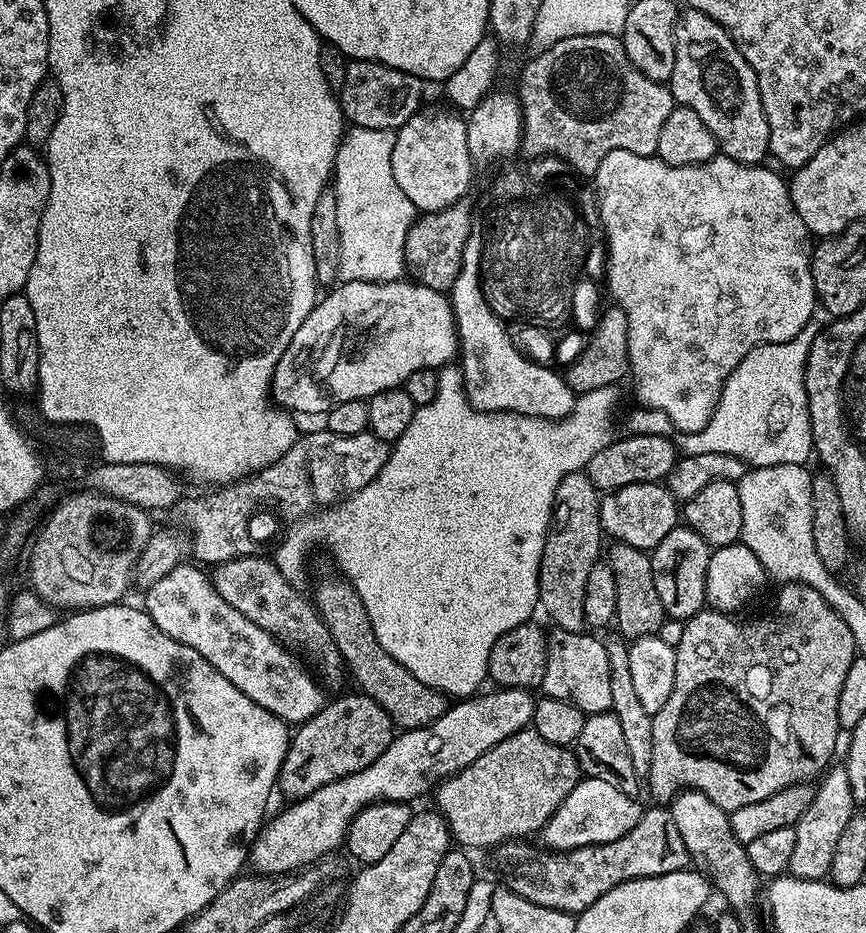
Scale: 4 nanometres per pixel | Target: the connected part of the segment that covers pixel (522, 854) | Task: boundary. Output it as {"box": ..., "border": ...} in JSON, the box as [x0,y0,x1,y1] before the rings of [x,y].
{"box":[495,806,690,914],"border":[[[664,806],[645,807],[640,821],[614,842],[591,844],[569,852],[539,850],[532,856],[528,842],[509,842],[495,849],[496,864],[500,867],[503,883],[526,902],[546,906],[550,910],[579,914],[585,912],[606,890],[614,890],[622,882],[647,876],[661,876],[683,872],[689,867],[690,857],[678,826],[674,826],[671,811]]]}

